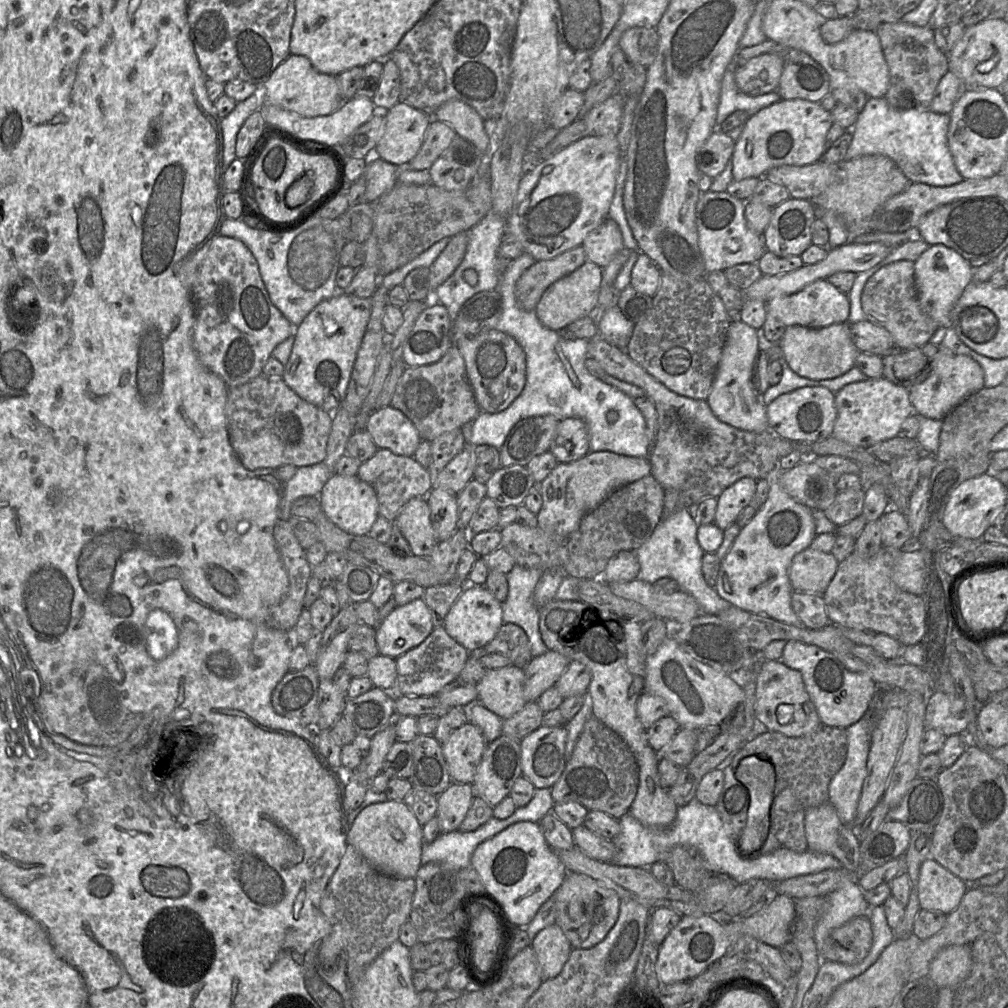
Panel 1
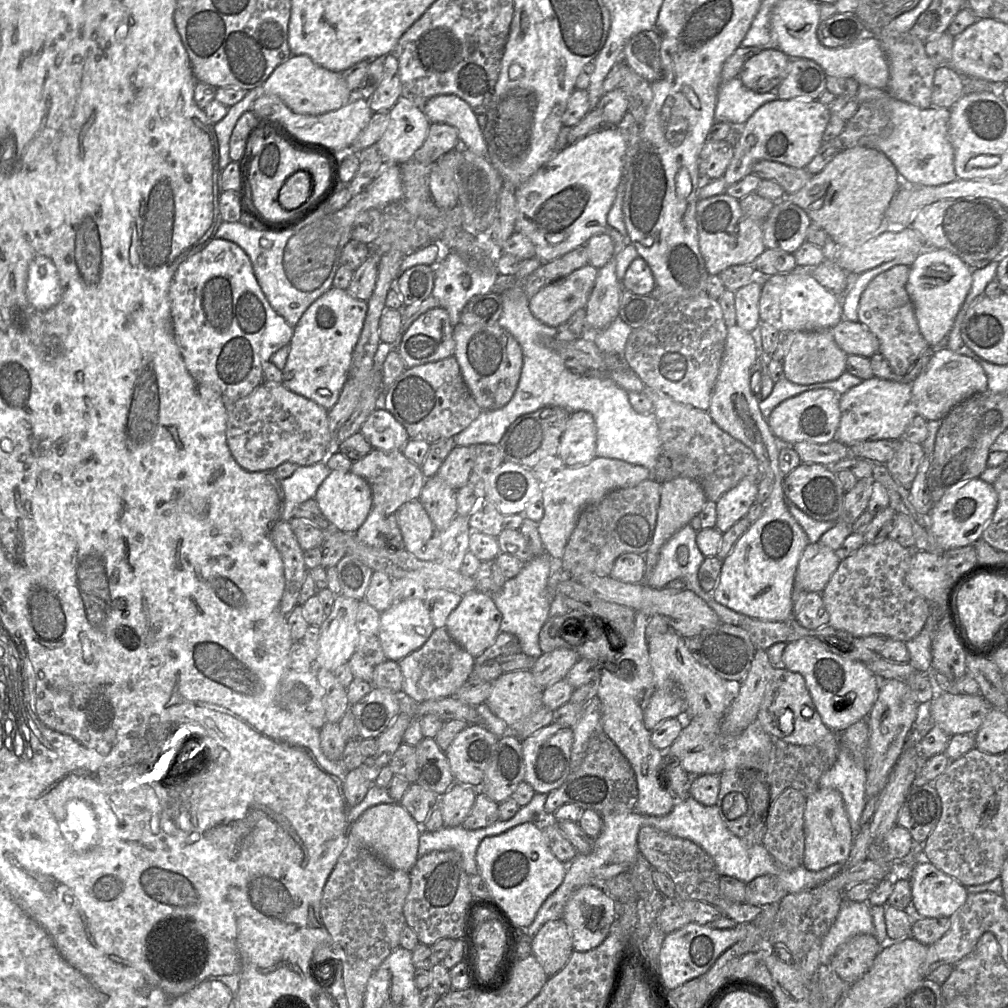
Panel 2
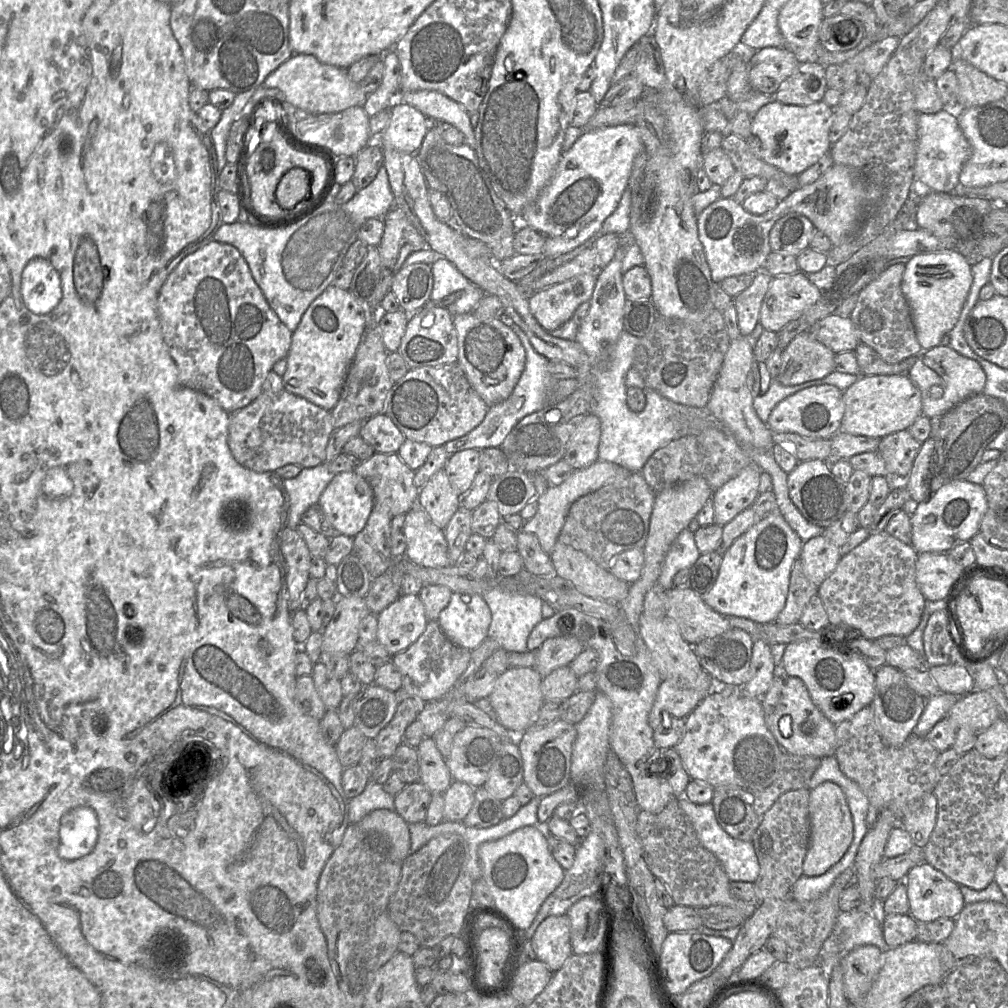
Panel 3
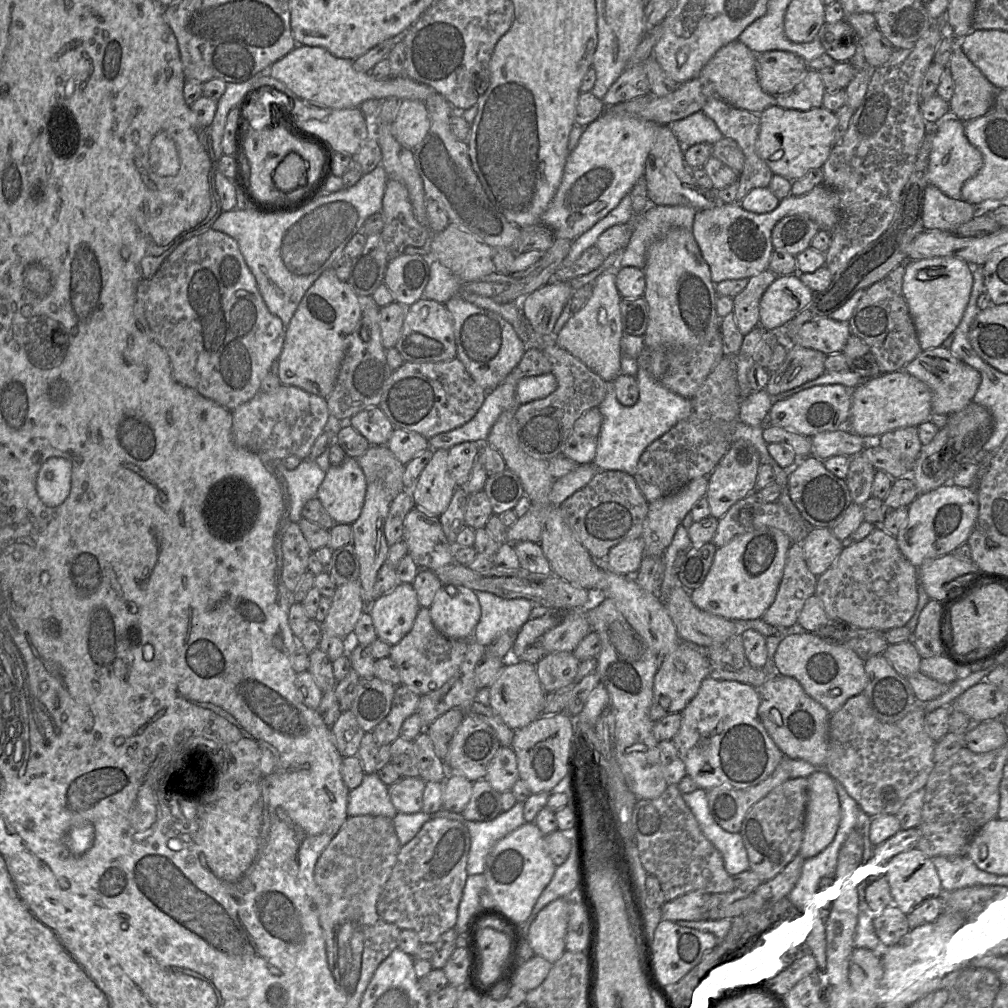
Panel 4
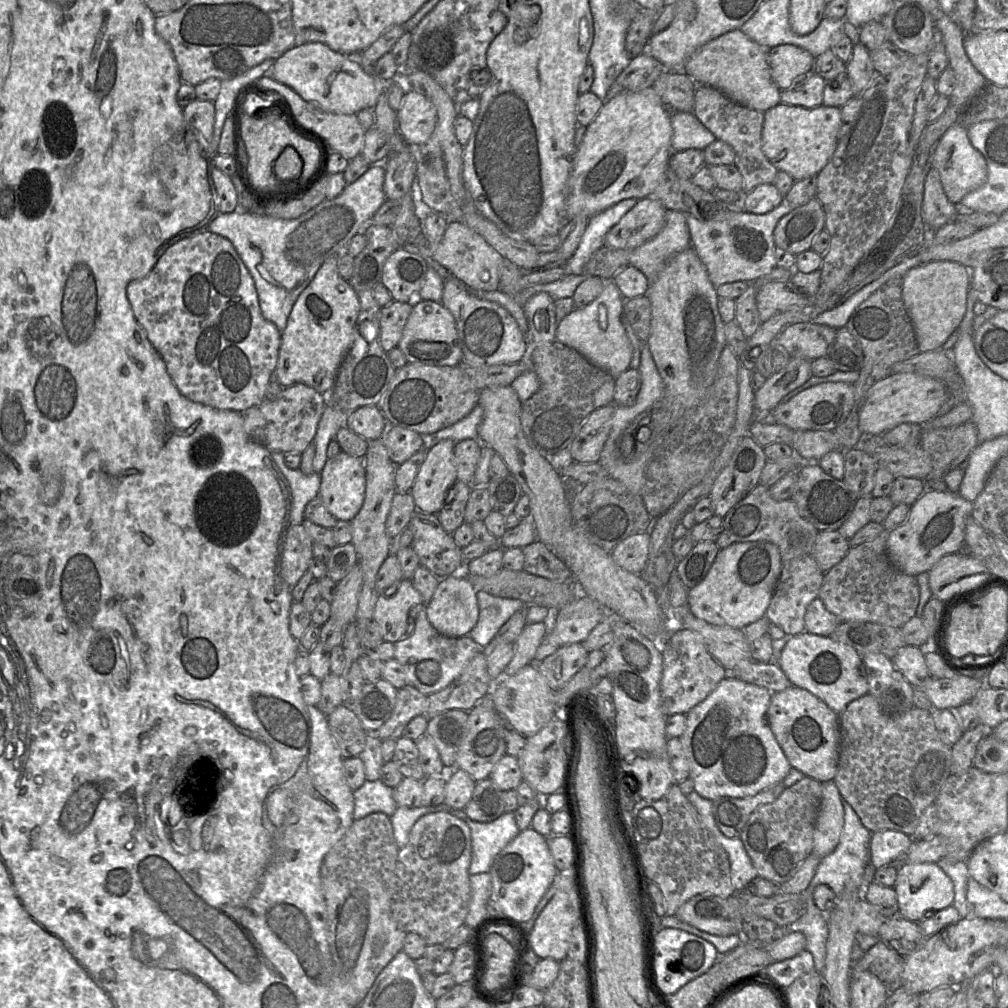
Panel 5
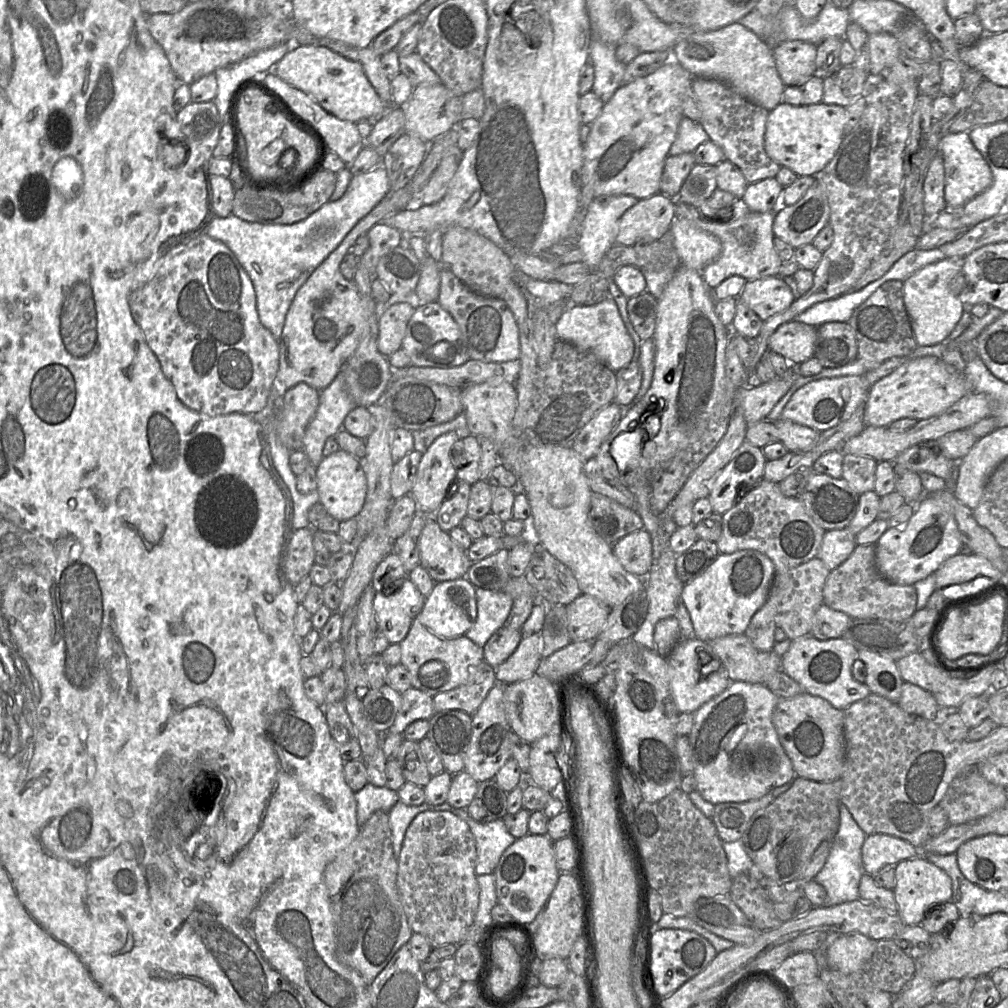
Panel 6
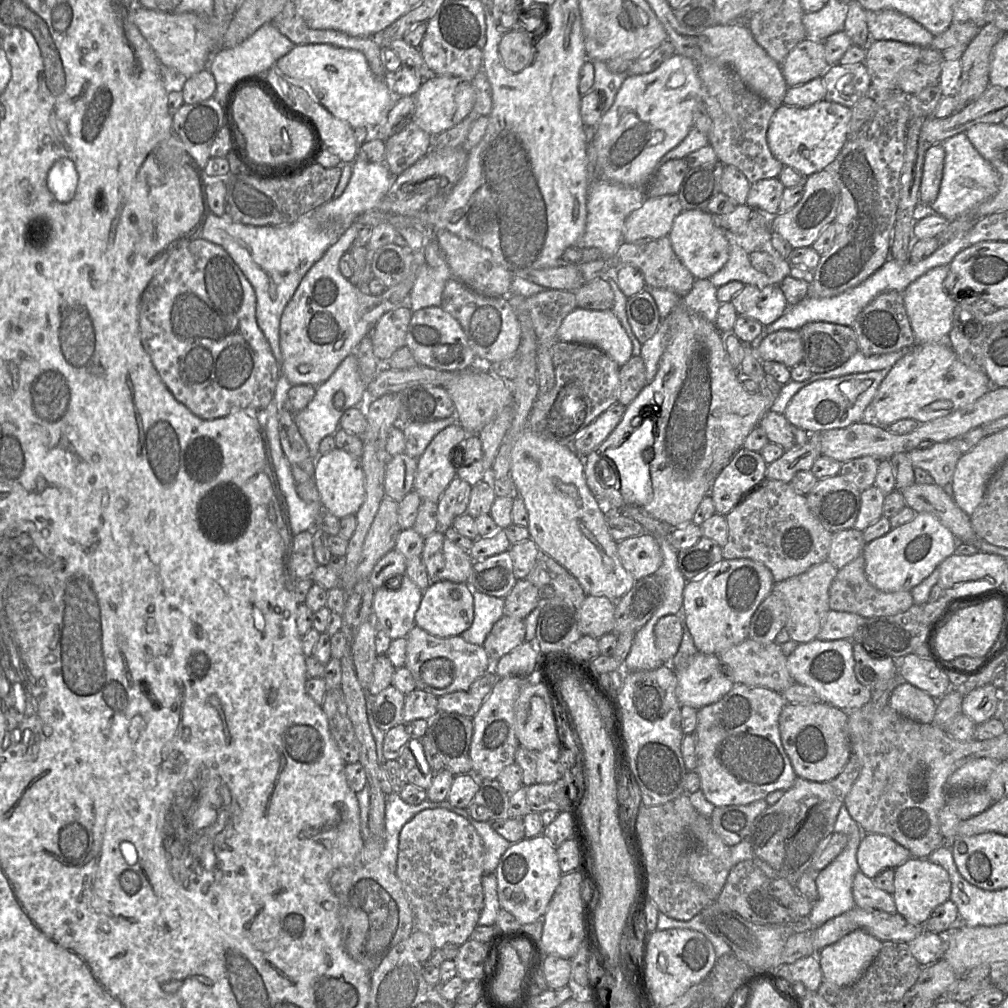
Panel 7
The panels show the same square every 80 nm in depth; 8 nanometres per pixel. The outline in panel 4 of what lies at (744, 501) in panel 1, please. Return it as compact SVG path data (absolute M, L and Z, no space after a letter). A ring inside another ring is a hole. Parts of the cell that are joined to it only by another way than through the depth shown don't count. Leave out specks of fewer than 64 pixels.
M738 440L727 450L713 472L708 476L706 499L710 516L721 519L731 506L755 491L760 465L757 450L744 440Z

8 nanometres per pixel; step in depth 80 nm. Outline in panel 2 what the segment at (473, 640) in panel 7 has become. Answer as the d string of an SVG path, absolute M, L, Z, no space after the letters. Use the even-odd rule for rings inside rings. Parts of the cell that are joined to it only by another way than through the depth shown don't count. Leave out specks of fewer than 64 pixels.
M548 555L534 557L522 565L519 573L506 579L503 587L492 594L497 609L501 613L500 631L514 634L519 639L521 653L537 659L542 655L539 646L540 629L549 617L550 591L548 577L554 568L554 562Z

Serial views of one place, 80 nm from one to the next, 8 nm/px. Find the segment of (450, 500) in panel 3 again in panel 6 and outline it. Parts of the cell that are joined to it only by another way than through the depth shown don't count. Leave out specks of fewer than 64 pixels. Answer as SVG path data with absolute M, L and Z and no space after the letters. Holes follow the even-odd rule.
M455 431L444 433L437 437L422 454L422 458L417 468L414 485L411 490L411 495L416 500L418 509L434 515L445 499L449 487L457 479L456 468L451 460L450 451L452 449L452 456L454 459L453 447L455 448L460 440L460 435Z

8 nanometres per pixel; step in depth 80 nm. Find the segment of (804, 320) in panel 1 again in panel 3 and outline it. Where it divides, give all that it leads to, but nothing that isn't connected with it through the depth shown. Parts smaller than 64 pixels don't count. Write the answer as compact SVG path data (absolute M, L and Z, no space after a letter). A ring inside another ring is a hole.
M803 272L773 277L762 300L759 323L764 330L777 333L814 305L821 294Z

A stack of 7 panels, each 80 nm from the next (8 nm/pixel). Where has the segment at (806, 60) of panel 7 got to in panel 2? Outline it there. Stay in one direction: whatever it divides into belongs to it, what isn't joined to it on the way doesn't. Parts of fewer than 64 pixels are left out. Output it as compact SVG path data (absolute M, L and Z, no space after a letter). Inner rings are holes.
M777 47L762 49L743 65L738 78L758 93L776 91L786 76L791 58Z

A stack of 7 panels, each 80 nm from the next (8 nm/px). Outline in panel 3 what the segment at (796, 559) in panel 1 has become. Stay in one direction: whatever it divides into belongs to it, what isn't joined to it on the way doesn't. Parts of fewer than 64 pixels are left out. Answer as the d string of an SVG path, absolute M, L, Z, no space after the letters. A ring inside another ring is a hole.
M823 535L804 541L799 555L806 578L817 587L835 570L841 557L839 547Z

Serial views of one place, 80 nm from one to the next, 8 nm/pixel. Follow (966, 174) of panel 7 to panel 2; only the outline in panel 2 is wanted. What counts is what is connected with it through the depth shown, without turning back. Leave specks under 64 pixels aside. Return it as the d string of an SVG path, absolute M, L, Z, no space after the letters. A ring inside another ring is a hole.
M890 98L890 133L880 138L876 149L882 151L895 165L903 182L917 186L940 186L958 179L954 166L954 149L949 136L950 110L943 107L921 109L909 103Z

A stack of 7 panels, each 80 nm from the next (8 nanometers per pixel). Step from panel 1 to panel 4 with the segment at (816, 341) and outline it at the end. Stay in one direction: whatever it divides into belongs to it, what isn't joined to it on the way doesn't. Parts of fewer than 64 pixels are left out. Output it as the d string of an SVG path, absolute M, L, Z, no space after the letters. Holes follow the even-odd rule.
M791 344L783 364L770 374L764 390L776 396L818 378L825 373L827 356L818 350Z

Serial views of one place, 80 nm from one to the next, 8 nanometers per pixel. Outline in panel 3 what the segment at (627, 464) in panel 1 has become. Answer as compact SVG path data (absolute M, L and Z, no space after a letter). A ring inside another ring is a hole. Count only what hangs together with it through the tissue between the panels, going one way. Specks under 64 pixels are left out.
M599 459L589 466L575 469L561 484L550 485L543 494L537 496L537 512L533 518L523 523L522 530L535 535L542 549L550 555L555 543L558 541L558 537L572 504L580 497L594 492L608 483L621 481L632 473L633 472L618 464Z

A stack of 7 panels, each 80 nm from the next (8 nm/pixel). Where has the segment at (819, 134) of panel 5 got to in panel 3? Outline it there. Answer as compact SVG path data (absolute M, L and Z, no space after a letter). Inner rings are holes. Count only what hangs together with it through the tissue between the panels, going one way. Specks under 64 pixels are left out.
M773 101L752 117L751 136L746 143L751 152L783 172L798 176L830 151L829 132L834 109L819 101L810 105L791 105Z

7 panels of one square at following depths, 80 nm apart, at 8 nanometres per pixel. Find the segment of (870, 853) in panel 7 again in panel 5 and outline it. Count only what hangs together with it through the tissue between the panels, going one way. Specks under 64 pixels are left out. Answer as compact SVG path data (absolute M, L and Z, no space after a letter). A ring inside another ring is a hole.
M898 831L874 832L869 841L869 861L878 870L895 865L909 850L912 837Z

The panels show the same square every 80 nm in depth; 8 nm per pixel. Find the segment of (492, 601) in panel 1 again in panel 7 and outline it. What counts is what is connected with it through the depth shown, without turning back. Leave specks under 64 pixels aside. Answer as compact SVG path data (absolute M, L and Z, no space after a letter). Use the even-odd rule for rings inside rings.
M433 582L423 591L420 606L415 614L415 625L433 636L447 638L460 636L472 625L473 617L472 588L467 583Z

